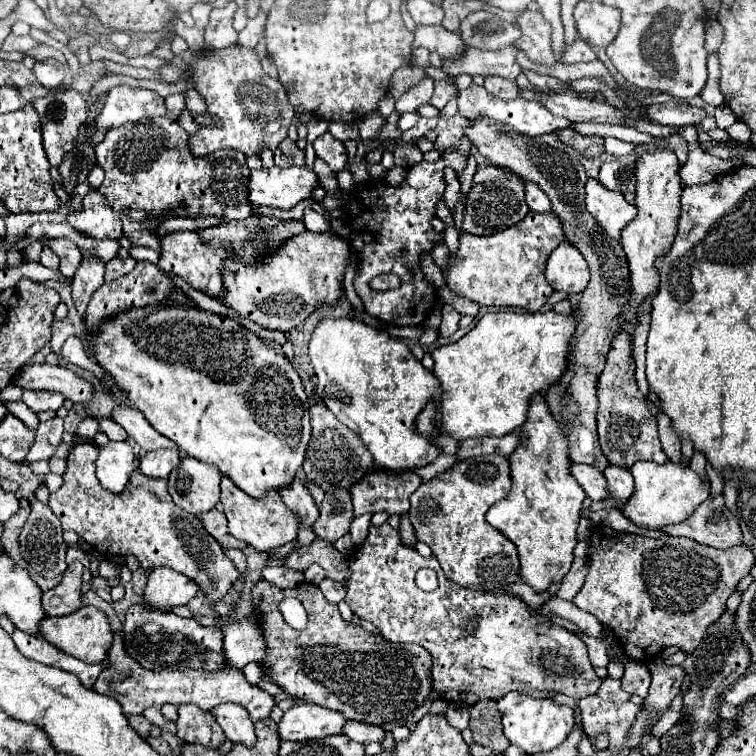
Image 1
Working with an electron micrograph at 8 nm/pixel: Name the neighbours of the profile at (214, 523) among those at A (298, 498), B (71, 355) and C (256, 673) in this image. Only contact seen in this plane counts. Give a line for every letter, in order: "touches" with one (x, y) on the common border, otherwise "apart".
A: apart
B: apart
C: apart

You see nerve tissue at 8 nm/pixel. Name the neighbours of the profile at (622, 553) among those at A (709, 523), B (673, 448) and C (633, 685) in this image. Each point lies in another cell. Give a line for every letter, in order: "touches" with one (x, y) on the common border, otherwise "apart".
A: touches (705, 544)
B: apart
C: touches (638, 660)

